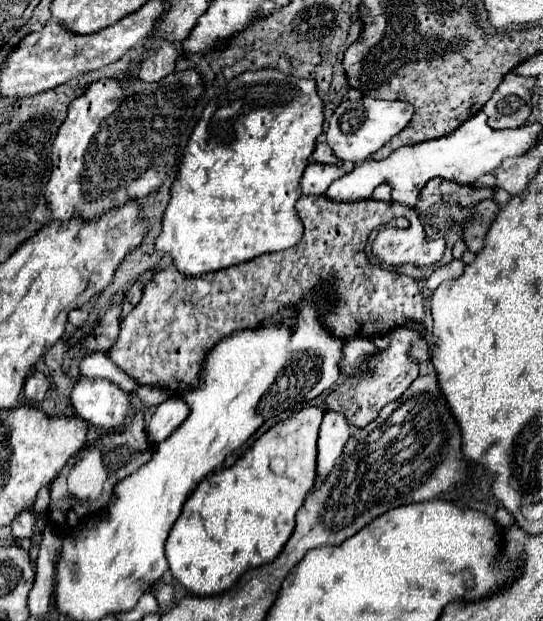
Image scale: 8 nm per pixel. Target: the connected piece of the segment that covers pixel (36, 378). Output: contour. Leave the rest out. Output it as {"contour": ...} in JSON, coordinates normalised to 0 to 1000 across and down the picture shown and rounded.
{"contour":[[[63,597],[44,617],[44,636],[48,636],[48,643],[55,643],[63,649],[74,649],[85,639],[88,626],[92,626],[92,614],[74,597]]]}

